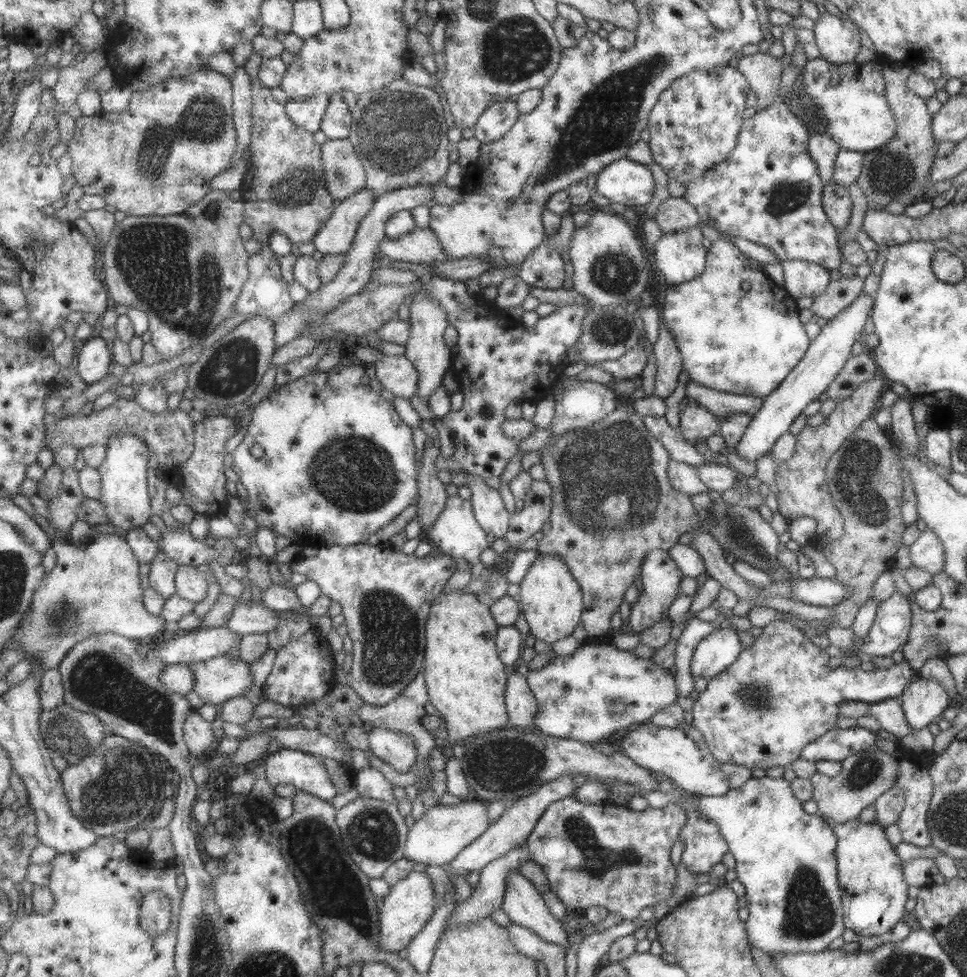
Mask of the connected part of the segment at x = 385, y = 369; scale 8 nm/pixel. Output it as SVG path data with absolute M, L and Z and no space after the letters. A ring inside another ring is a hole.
M381 354L380 360L373 366L383 388L405 401L415 398L419 391L419 370L411 359Z

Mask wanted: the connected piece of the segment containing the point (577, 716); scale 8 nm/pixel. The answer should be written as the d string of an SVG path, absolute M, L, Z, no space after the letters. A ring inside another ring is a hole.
M604 637L597 643L590 638L566 657L557 655L538 670L527 671L528 683L538 700L539 712L532 722L534 730L546 736L573 738L585 744L603 740L605 736L623 730L631 723L631 728L649 722L650 718L662 708L675 703L678 692L674 675L670 669L655 664L651 659L642 659L630 651L616 648ZM615 701L622 704L622 714L612 716L610 708Z

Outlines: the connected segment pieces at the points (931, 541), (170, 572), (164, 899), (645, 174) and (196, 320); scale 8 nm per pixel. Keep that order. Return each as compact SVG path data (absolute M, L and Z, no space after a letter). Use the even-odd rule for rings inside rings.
M931 529L919 532L909 547L910 565L920 568L930 575L943 571L945 553L942 542Z
M159 551L150 564L149 586L165 599L171 598L176 592L176 576L180 564L167 553Z
M151 892L142 902L140 926L151 936L161 936L170 929L172 916L173 905L167 894Z
M621 157L596 174L595 193L628 208L646 206L651 200L653 182L650 167Z
M212 190L207 196L204 196L203 200L181 214L173 216L157 215L149 216L149 218L145 218L145 215L126 216L115 227L109 244L103 249L104 261L101 268L106 272L105 282L113 304L123 304L130 308L140 308L147 311L150 318L150 332L152 333L151 342L159 350L159 354L163 356L163 362L173 360L173 358L185 354L185 350L202 343L210 334L215 332L215 328L221 326L223 320L231 318L232 314L236 312L238 300L240 300L240 296L244 292L246 284L248 284L249 277L252 276L252 270L250 269L252 254L246 249L243 237L241 238L241 224L246 222L246 209L247 202L245 200L233 200L229 195L229 191Z

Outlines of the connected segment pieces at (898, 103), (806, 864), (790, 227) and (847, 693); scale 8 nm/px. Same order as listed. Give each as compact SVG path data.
M889 62L882 66L883 93L893 113L896 127L895 135L881 148L863 152L862 169L856 178L867 202L885 206L891 202L911 203L920 199L921 194L931 186L928 184L928 170L935 158L935 139L931 131L932 116L927 113L922 98L913 94L906 83L906 78L913 71L913 66L899 66Z
M767 775L751 777L723 796L696 797L688 793L684 799L691 799L701 816L717 824L719 834L727 844L727 852L735 858L736 880L745 887L748 917L744 925L748 946L772 957L775 954L823 951L834 938L839 938L844 929L844 912L837 883L837 838L831 826L822 818L805 814L802 802L791 793L787 781L783 778L769 778Z
M774 102L767 108L761 109L759 112L754 113L750 118L744 118L739 135L737 135L737 141L734 149L726 155L726 159L714 164L712 168L709 168L705 174L702 174L702 178L699 180L690 180L683 184L686 187L683 198L695 207L697 214L700 216L700 222L706 224L709 228L714 228L720 234L726 234L726 236L738 236L743 240L764 246L767 250L770 250L774 254L774 257L778 262L785 260L799 259L805 262L814 262L828 271L833 270L839 266L841 262L842 253L837 247L837 232L836 228L829 222L829 218L823 210L820 198L822 197L822 188L824 183L818 175L818 170L815 162L811 160L810 154L807 150L807 142L809 138L809 130L802 124L802 121L797 118L782 102Z
M785 621L768 622L753 643L739 651L737 658L705 682L705 689L692 702L692 725L701 733L709 752L719 762L730 762L746 768L767 770L773 766L788 767L800 757L801 749L823 736L835 726L838 708L843 702L878 703L898 699L913 678L913 669L905 661L898 661L886 669L863 671L853 668L828 668L829 655L825 649L811 643L809 638Z

